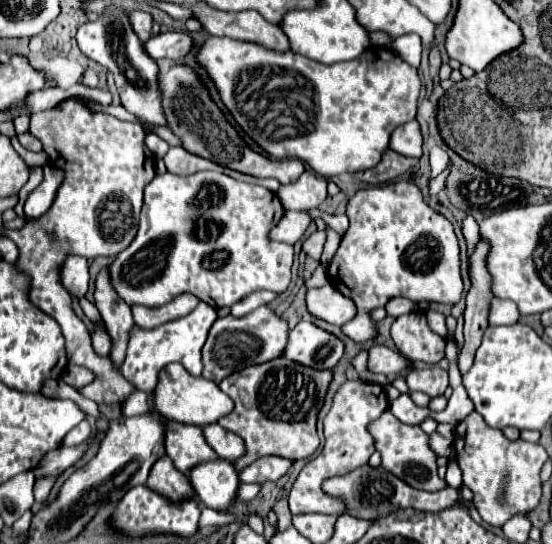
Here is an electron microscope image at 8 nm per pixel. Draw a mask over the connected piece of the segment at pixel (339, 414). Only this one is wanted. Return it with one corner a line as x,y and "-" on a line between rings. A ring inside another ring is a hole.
348,380
346,384
340,386
340,390
334,396
334,404
324,418
324,448
322,452
312,458
298,474
296,482
292,484
290,490
290,512
292,514
306,514
306,512
316,512
316,508
344,508
346,510
346,500
340,496
330,496
322,490
322,482
334,476
342,476
346,472
352,472
354,468
360,468
362,464
368,462
368,458
374,452
374,440
368,432
368,424
376,420
386,408
388,408
388,398
386,392
380,384
372,382
360,382
360,380

